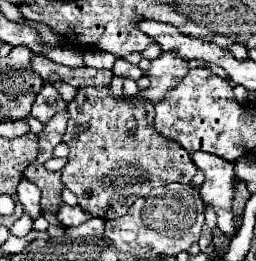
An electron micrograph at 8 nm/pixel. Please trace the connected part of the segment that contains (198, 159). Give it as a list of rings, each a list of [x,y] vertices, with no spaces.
[[[201,151],[191,153],[195,165],[205,171],[205,181],[201,185],[201,197],[205,203],[213,205],[217,211],[217,227],[233,239],[237,233],[233,199],[237,187],[237,175],[233,163],[225,159],[217,159],[215,155],[205,155]]]

